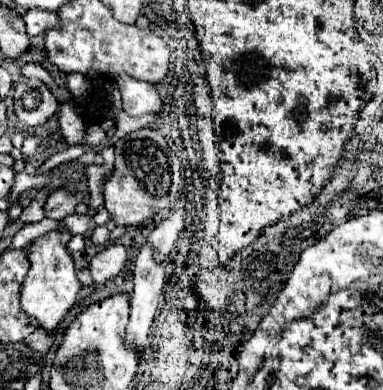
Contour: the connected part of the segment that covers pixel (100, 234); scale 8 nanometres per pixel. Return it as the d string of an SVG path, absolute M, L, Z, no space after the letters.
M96 226L94 232L92 232L92 242L94 242L96 246L108 244L108 242L110 242L110 232L108 232L108 228L106 228L106 226Z

